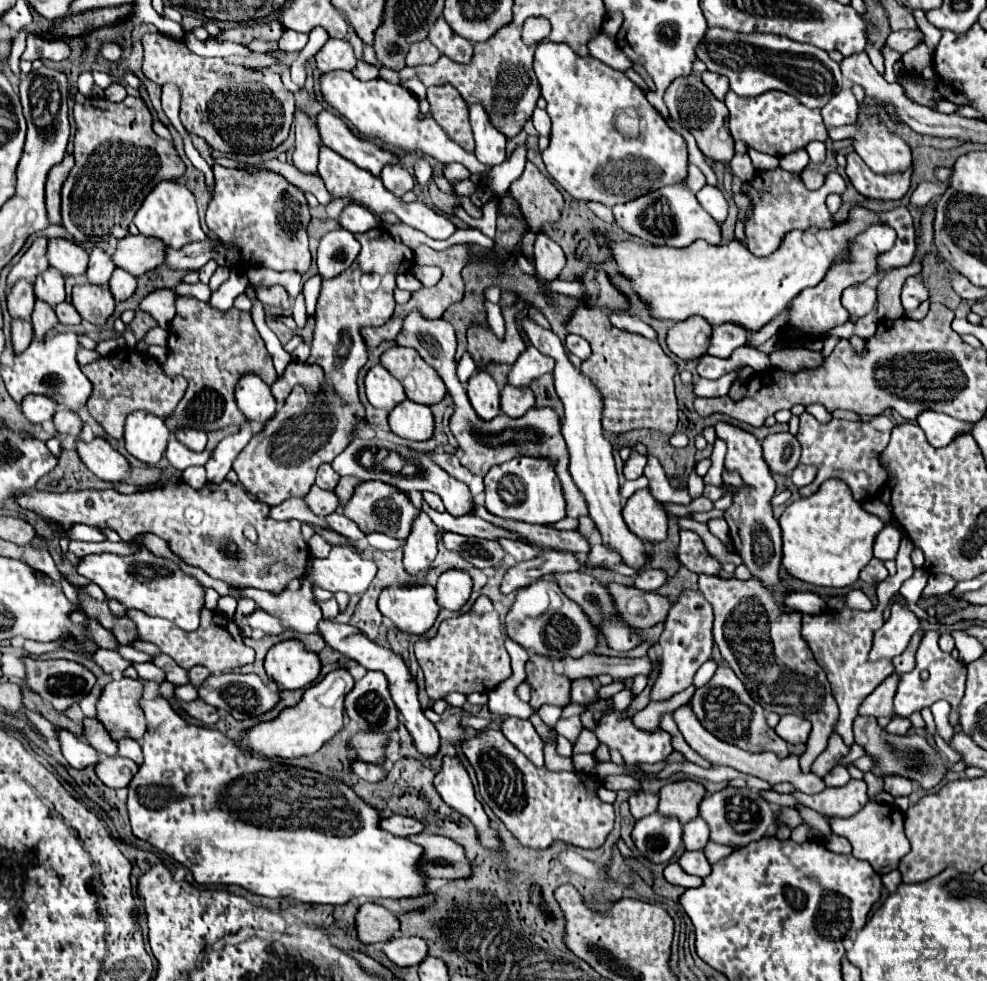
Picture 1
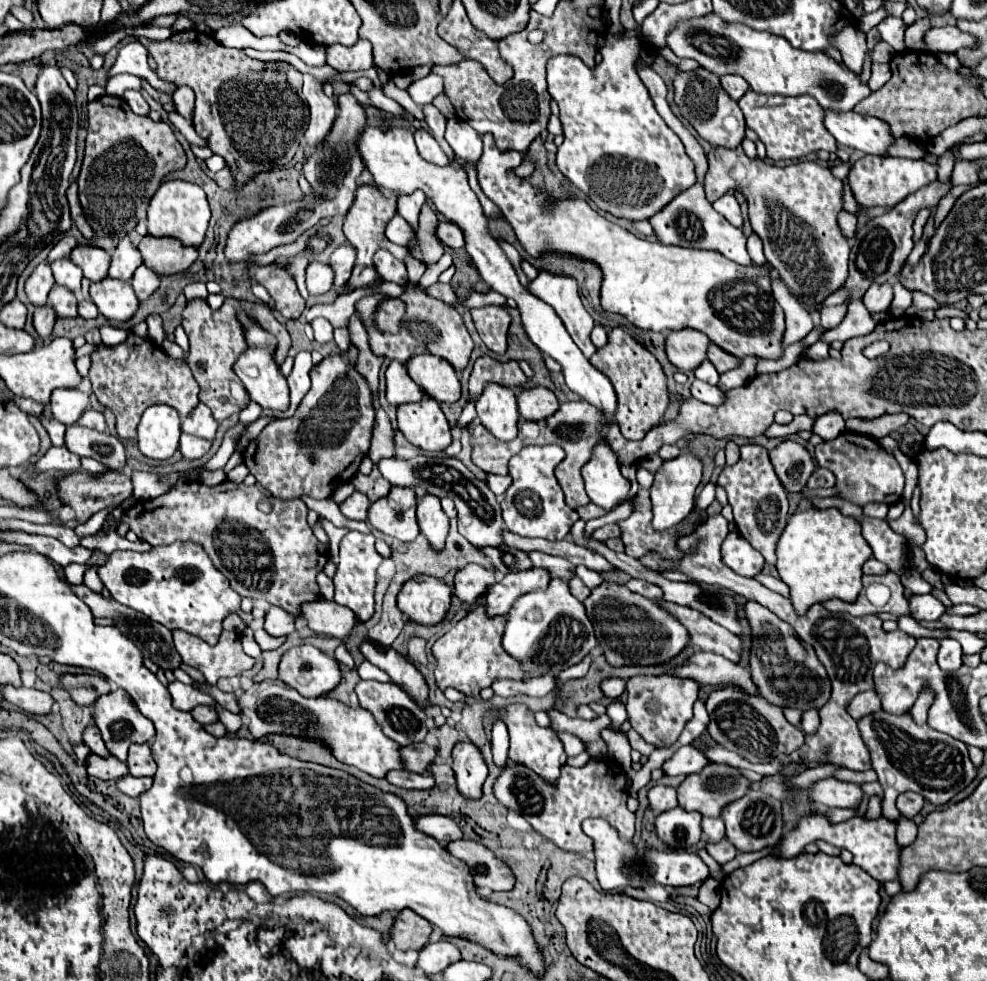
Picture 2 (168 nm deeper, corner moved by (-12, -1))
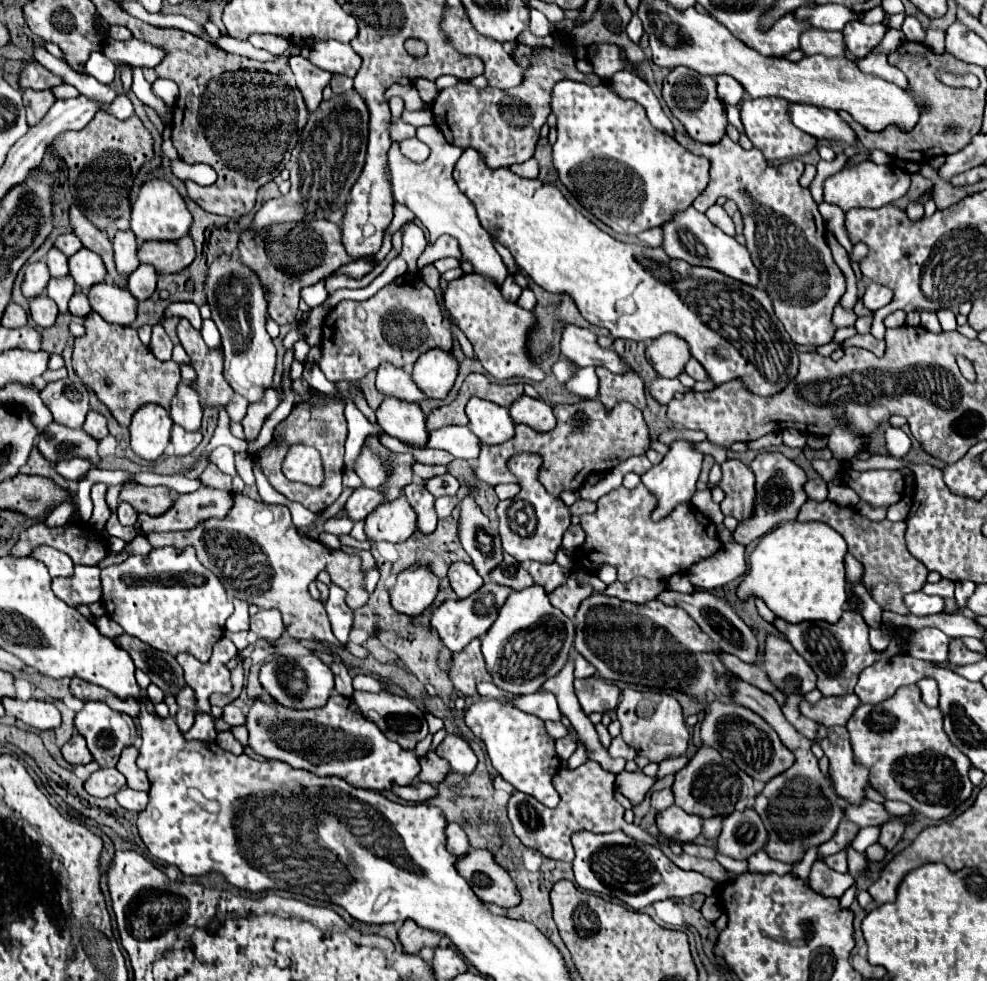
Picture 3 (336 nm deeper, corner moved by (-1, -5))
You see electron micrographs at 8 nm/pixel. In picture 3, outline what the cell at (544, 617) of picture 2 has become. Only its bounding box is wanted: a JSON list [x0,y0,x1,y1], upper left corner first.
[481,584,575,696]

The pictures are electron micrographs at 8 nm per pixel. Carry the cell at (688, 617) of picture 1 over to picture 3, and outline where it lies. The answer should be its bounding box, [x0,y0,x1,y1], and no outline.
[617,688,689,762]

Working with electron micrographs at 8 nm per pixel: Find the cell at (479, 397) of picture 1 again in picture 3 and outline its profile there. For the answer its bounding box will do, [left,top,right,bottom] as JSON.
[465,398,515,444]

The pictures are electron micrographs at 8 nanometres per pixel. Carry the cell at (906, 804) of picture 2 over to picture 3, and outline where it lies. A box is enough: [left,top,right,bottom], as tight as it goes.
[877,820,905,852]

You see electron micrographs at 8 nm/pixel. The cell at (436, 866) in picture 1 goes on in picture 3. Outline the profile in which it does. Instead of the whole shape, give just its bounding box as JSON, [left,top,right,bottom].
[457,850,521,908]

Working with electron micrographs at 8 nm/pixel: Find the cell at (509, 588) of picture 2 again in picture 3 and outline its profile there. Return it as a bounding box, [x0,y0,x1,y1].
[429,582,511,652]

